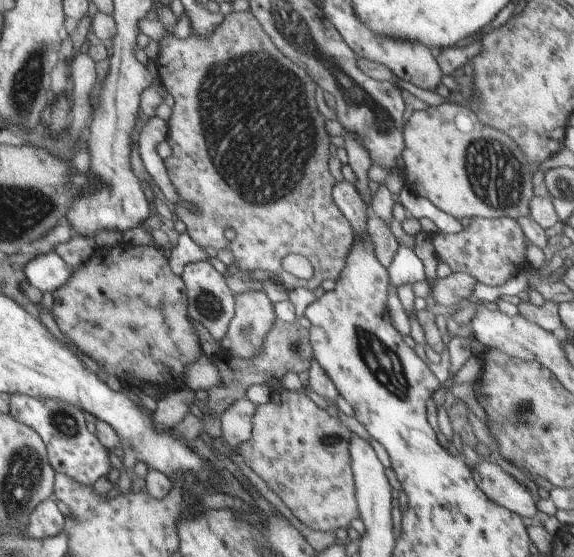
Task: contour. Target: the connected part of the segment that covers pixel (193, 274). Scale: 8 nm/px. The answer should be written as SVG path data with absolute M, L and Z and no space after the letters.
M199 261L186 264L180 278L186 286L190 318L205 328L214 340L220 341L234 315L233 294L228 289L229 286L225 284L223 276L216 272L208 262Z

